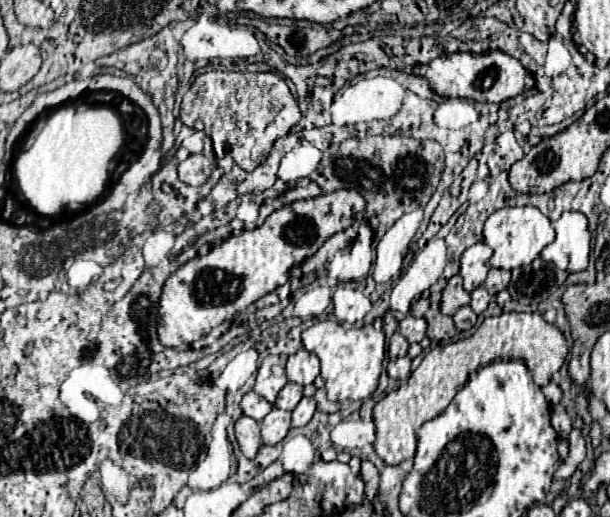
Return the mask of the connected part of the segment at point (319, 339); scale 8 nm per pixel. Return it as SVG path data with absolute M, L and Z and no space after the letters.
M382 318L376 319L370 326L350 328L350 330L332 320L316 322L314 326L302 332L302 344L308 352L320 358L322 364L320 376L326 382L328 400L334 402L366 400L376 390L382 372L382 360L386 354Z

